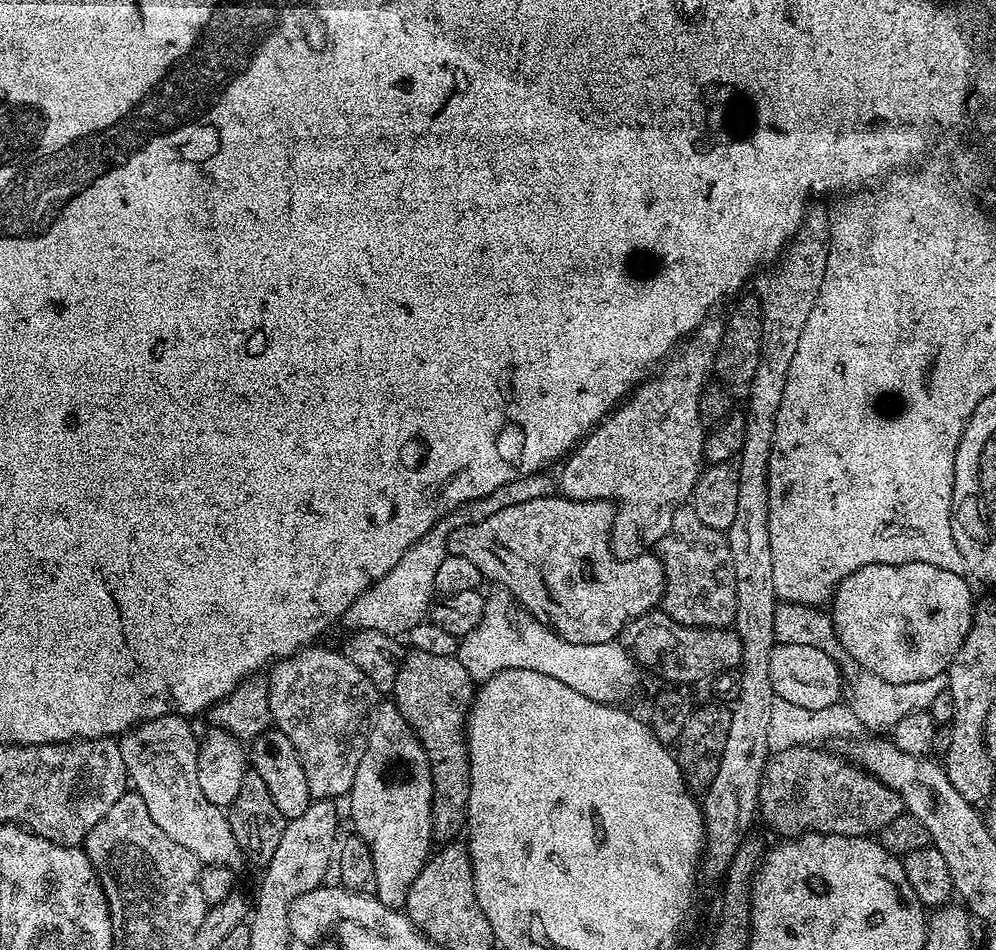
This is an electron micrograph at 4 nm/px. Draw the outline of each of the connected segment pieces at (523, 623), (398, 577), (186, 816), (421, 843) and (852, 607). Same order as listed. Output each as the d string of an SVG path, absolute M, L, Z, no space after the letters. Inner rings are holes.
M496 590L493 596L489 595L484 601L484 617L482 622L470 634L459 641L456 649L456 659L466 666L473 682L489 680L494 674L498 674L502 668L517 668L518 670L538 670L538 674L546 674L550 678L558 678L558 682L566 682L570 690L578 690L578 694L586 694L599 704L615 705L619 696L630 691L636 684L636 672L638 665L632 659L631 654L624 649L623 644L613 642L611 644L575 644L566 642L561 636L557 636L548 625L538 622L528 613L506 590Z
M550 472L536 473L516 479L506 486L499 487L486 498L476 499L463 507L449 512L437 522L422 539L406 550L398 565L390 573L383 575L378 582L368 587L358 599L347 609L344 618L352 624L352 628L374 629L388 636L402 636L427 619L434 600L436 583L435 575L448 556L449 536L454 529L462 525L476 525L488 521L490 516L498 514L507 506L521 505L531 499L557 495L560 489L559 477Z
M159 716L153 720L141 720L135 728L129 728L127 732L119 737L118 743L122 750L122 762L128 771L128 778L131 787L142 798L142 802L146 802L146 810L150 810L150 818L154 818L154 822L158 822L158 826L170 838L174 838L174 842L178 842L178 846L186 846L186 850L190 850L190 854L194 854L194 858L200 860L201 865L206 864L224 864L226 867L233 870L239 870L243 864L246 864L246 857L240 851L238 842L234 838L234 830L230 830L230 822L226 815L225 809L214 806L214 802L206 802L206 794L202 794L202 786L198 786L198 750L200 749L198 743L198 736L192 733L192 728L187 719L182 716Z
M395 702L377 703L376 711L372 714L370 727L368 729L368 741L366 742L366 750L362 754L362 762L358 762L358 774L354 774L354 782L352 790L346 797L348 808L352 811L352 824L355 835L362 837L370 846L370 854L374 854L374 871L378 877L378 886L376 887L375 897L381 900L386 906L391 908L403 909L406 898L410 894L410 886L414 886L414 878L418 878L418 874L428 862L429 856L434 851L434 841L432 838L432 775L430 774L430 762L426 750L422 746L420 739L414 734L414 730L410 726L410 722L406 722L406 718L402 718L402 714L398 710Z
M926 562L871 564L870 566L862 566L862 570L854 570L854 574L850 574L837 586L836 595L833 596L830 601L830 615L833 625L836 628L837 636L842 642L842 646L849 652L850 658L854 658L854 662L860 664L860 667L885 679L886 682L919 682L924 678L943 677L948 671L948 666L951 664L954 654L958 654L958 650L962 646L962 642L966 638L966 634L972 625L974 599L972 600L972 588L963 580L964 578L959 572L942 570L938 566L930 566Z

